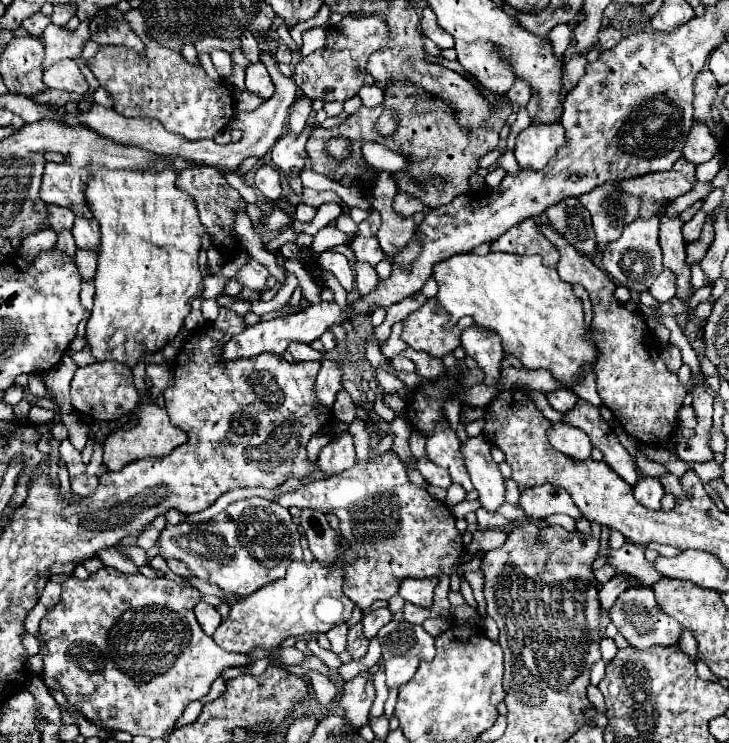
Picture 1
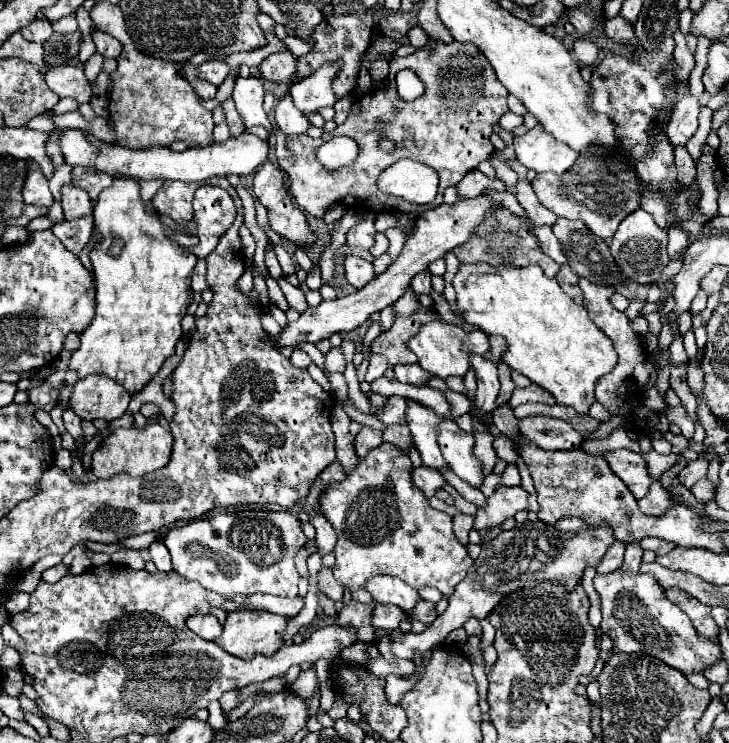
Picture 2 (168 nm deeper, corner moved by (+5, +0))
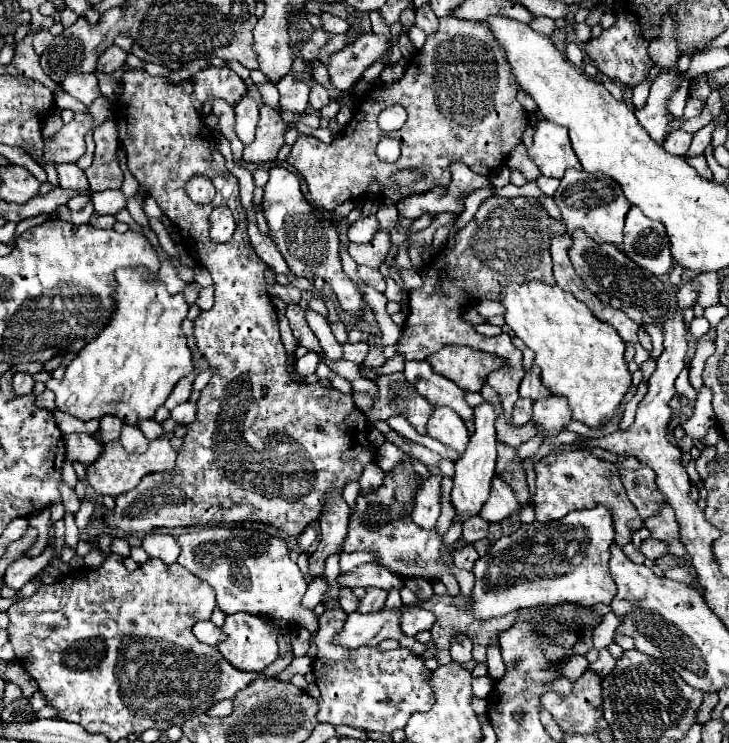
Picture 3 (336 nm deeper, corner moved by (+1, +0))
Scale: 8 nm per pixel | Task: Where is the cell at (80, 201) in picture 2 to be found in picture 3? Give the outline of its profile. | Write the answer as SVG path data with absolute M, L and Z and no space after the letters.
M61 163L57 165L59 171L59 185L65 189L87 189L87 177L83 169L79 169L75 163Z

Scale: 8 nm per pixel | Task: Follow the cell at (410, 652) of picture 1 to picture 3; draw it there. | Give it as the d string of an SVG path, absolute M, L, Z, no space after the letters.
M603 505L573 511L559 521L521 525L511 537L497 539L487 555L475 563L475 587L471 593L473 613L491 619L537 605L609 605L617 593L615 581L609 575L609 549L614 536L613 515Z

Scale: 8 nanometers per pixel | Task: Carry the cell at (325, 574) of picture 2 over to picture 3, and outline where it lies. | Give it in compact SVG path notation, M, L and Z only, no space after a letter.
M343 587L341 593L339 593L339 605L343 607L343 611L347 611L347 613L355 613L355 611L357 611L357 605L359 605L359 599L353 595L351 589Z

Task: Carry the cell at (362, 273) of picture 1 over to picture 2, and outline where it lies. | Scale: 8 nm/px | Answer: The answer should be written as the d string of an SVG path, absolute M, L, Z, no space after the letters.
M347 255L347 257L345 257L345 275L347 275L347 281L349 281L355 289L361 289L361 287L365 287L365 285L375 277L373 263L365 261L363 257Z

